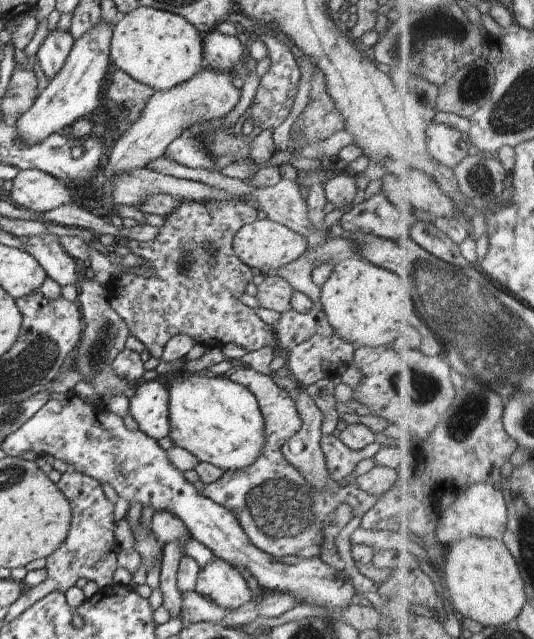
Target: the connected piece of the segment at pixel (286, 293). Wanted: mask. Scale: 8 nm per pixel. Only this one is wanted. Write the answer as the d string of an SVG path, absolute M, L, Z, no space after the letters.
M266 274L265 280L258 287L257 302L262 308L283 314L292 309L291 300L294 289L287 280Z

